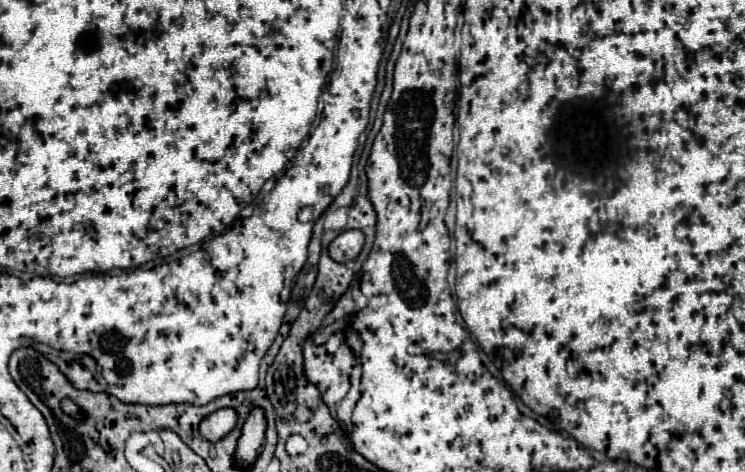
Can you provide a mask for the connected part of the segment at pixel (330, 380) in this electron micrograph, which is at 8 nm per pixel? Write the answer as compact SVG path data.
M326 342L320 346L312 346L308 348L308 344L304 344L302 348L304 352L304 374L308 378L308 382L312 382L320 394L322 400L328 406L334 406L338 400L342 400L350 388L350 370L352 370L352 362L354 362L354 354L350 352L350 346L346 342Z

